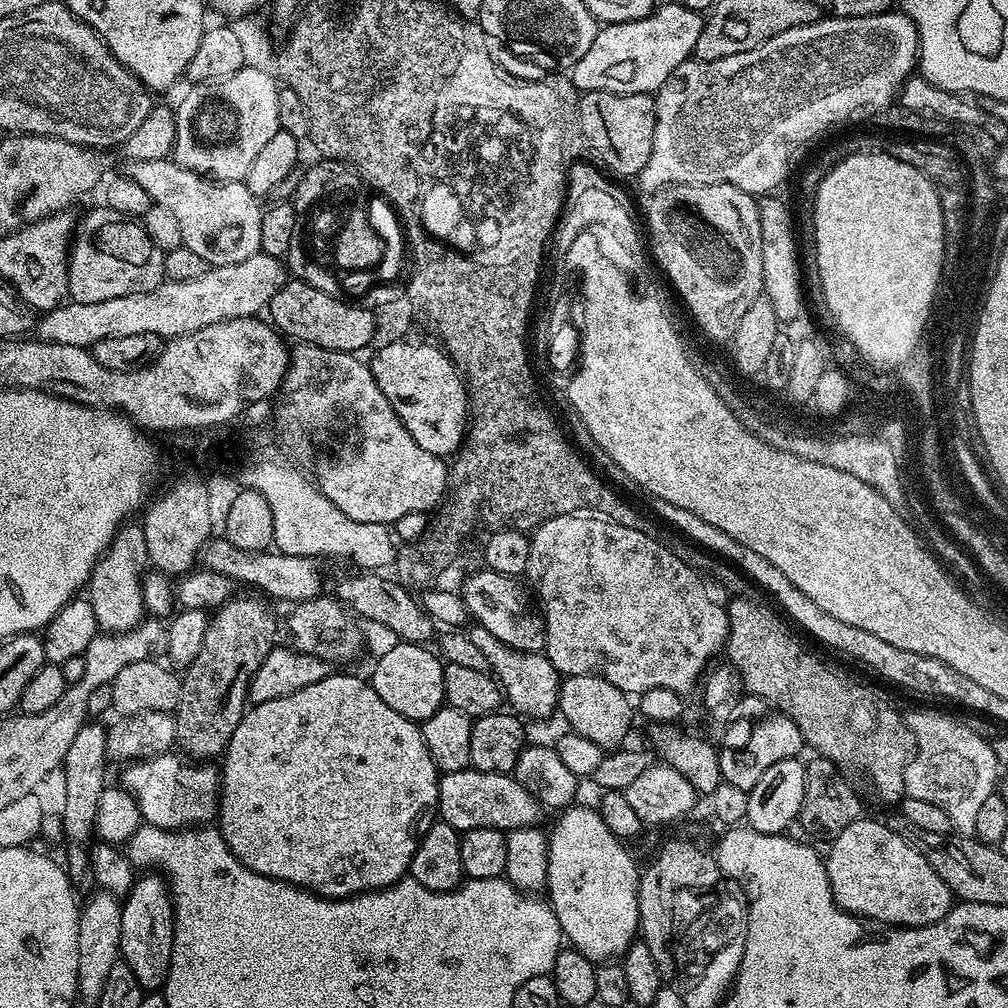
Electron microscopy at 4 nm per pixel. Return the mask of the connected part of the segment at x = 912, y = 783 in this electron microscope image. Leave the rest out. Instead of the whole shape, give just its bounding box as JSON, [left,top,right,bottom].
[904,712,998,833]

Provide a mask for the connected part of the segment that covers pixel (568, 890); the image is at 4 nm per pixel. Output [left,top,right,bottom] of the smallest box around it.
[546,807,641,962]

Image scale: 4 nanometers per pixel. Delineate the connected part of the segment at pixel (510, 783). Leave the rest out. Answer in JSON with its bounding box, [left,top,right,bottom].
[438,766,541,834]

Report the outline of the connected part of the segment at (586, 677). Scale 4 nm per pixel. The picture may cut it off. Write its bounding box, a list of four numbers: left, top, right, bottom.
[558,674,634,750]

